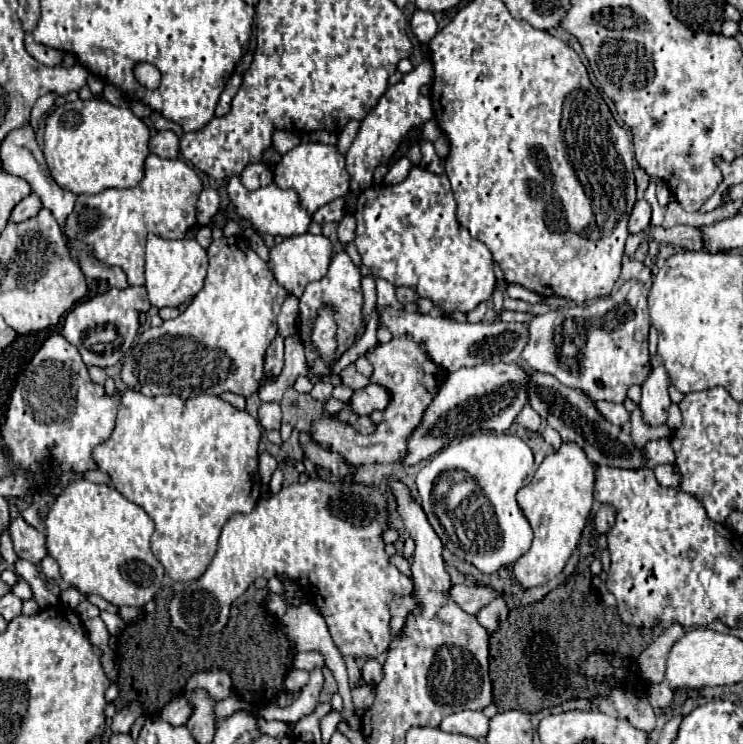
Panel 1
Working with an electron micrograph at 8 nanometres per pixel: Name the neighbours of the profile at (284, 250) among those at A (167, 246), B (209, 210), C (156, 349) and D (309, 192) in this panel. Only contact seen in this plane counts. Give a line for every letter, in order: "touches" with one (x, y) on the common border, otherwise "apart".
A: apart
B: apart
C: touches (276, 280)
D: apart

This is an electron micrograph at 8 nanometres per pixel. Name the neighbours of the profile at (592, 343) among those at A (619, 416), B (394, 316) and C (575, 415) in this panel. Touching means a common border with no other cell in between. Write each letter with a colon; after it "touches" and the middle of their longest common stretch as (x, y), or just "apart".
A: touches (609, 401)
B: touches (526, 344)
C: touches (560, 382)

